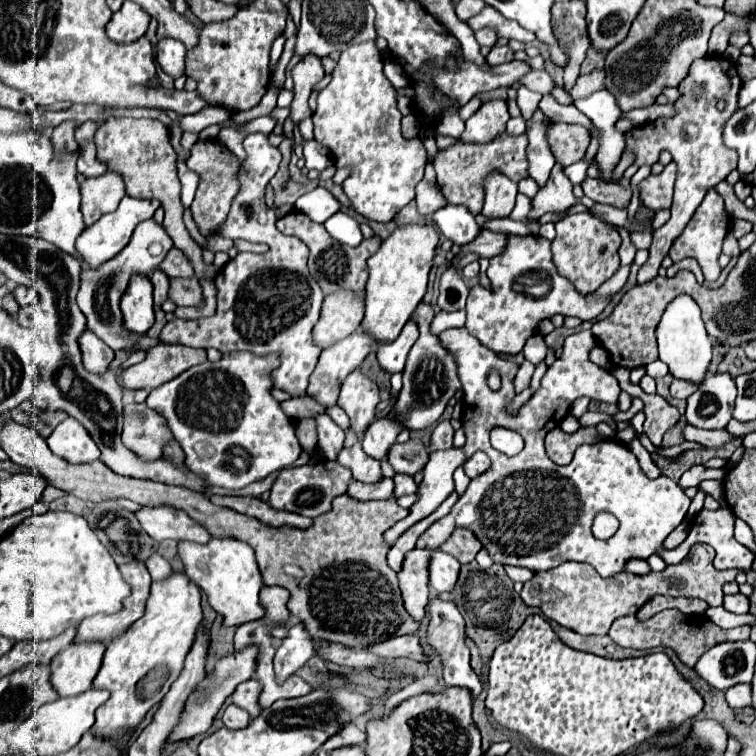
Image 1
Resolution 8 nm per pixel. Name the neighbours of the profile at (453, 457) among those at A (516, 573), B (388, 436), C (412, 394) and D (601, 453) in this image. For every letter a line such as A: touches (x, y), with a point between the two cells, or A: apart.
A: apart
B: apart
C: apart
D: touches (464, 453)

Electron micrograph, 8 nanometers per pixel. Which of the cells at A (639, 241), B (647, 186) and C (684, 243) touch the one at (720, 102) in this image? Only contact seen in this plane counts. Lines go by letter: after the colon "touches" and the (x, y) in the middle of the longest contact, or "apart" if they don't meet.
A: touches (651, 239)
B: touches (674, 182)
C: touches (688, 220)

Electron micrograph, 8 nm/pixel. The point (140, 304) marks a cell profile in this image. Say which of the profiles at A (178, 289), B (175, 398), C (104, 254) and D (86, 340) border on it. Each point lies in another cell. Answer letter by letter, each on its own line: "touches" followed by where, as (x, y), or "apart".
A: apart
B: apart
C: apart
D: apart

